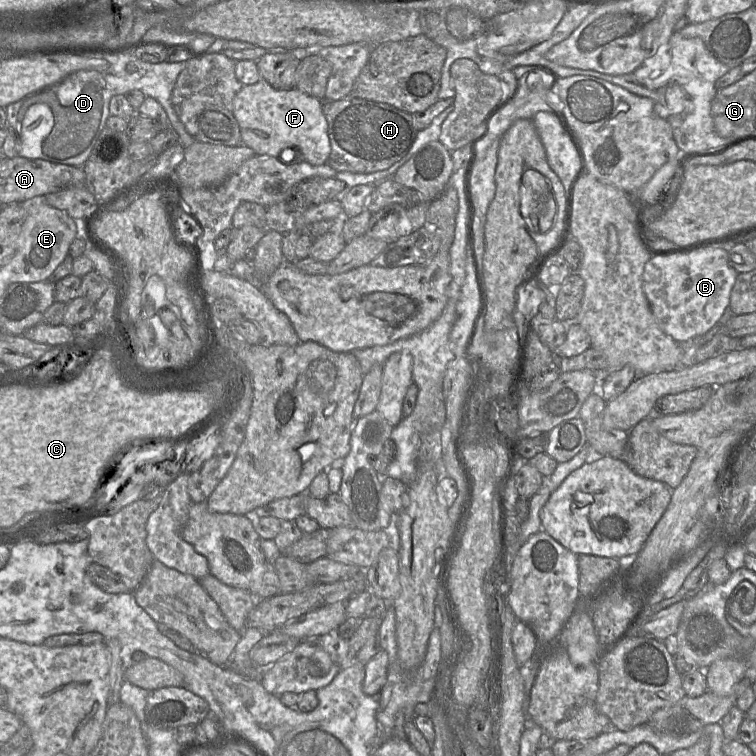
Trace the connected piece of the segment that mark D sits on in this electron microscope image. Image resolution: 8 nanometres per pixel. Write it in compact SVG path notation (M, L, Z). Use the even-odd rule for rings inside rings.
M134 52L105 55L104 58L109 62L109 67L104 71L76 71L64 78L60 83L30 94L5 107L7 128L9 131L14 131L17 135L18 156L82 167L106 126L107 119L110 116L110 99L114 95L126 95L131 90L140 90L146 96L156 99L162 105L168 116L171 128L177 133L178 143L184 149L195 142L180 121L172 105L172 91L179 74L185 68L186 62L170 63L164 61L161 63L149 63L139 59Z

